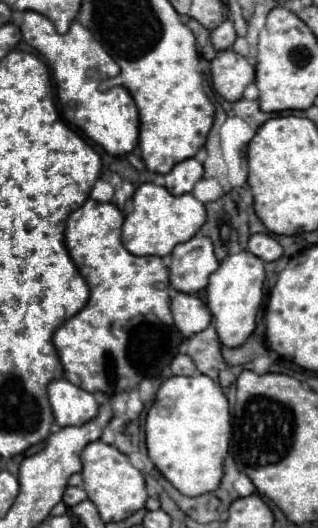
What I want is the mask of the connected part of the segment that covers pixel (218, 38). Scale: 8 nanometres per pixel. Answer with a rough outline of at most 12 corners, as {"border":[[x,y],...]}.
{"border":[[225,19],[211,31],[217,51],[229,49],[235,35],[233,21]]}

